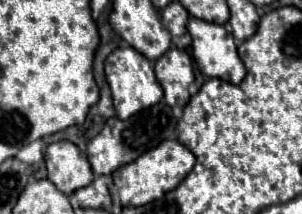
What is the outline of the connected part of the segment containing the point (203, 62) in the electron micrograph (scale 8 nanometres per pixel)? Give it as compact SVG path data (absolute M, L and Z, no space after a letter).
M190 18L188 32L192 36L192 56L204 76L232 84L242 82L244 64L236 52L234 36L222 24Z

